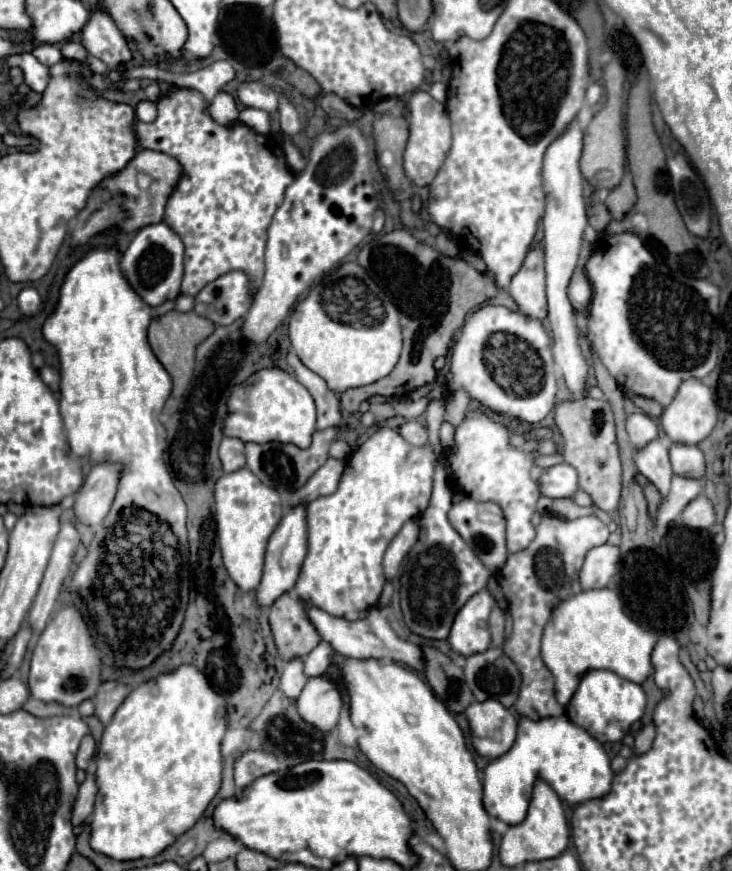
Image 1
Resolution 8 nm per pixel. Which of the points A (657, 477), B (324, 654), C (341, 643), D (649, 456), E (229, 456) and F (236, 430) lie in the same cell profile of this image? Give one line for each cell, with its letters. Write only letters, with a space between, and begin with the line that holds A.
A D
B
C
E
F

